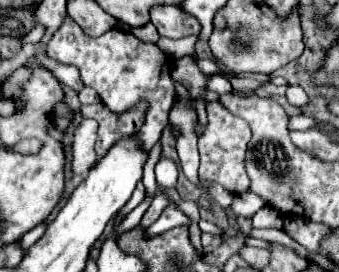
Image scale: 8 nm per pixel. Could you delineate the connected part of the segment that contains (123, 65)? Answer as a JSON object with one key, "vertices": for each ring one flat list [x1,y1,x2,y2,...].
{"vertices":[[71,18,59,26,53,34,51,44,47,46,47,54,63,64,73,64,79,68,85,86,91,86,101,96,103,104,113,112,125,112,139,100,149,100,149,110,145,124,137,130,143,146,149,150,161,138,163,128,169,124,169,110,175,100,175,88,171,82,171,62,167,62,167,54,163,54,155,44,145,44,137,40,133,34,113,28,103,36,93,38,87,36]]}

